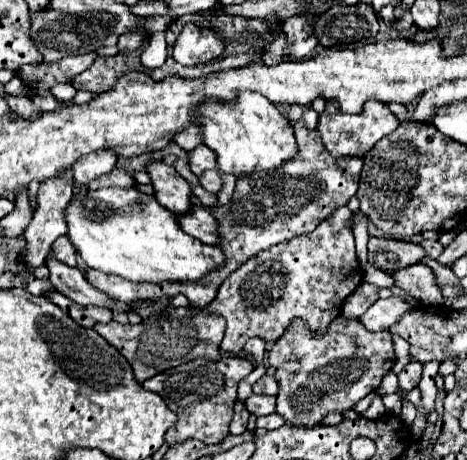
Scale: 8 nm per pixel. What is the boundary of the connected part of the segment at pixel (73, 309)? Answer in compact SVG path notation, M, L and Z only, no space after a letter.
M50 292L50 294L46 294L46 298L50 298L58 308L62 308L74 322L78 322L84 328L94 328L96 324L104 324L104 322L112 320L112 312L108 308L78 306L76 302L70 302L70 298L66 298L64 294L58 294L58 292Z

